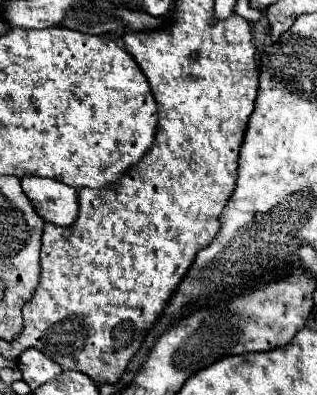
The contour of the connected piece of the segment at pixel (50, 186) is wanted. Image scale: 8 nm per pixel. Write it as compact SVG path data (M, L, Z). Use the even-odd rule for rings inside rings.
M23 177L21 179L23 193L35 207L37 215L45 223L53 223L57 227L69 227L79 215L77 191L69 185L63 185L57 179L43 177Z

